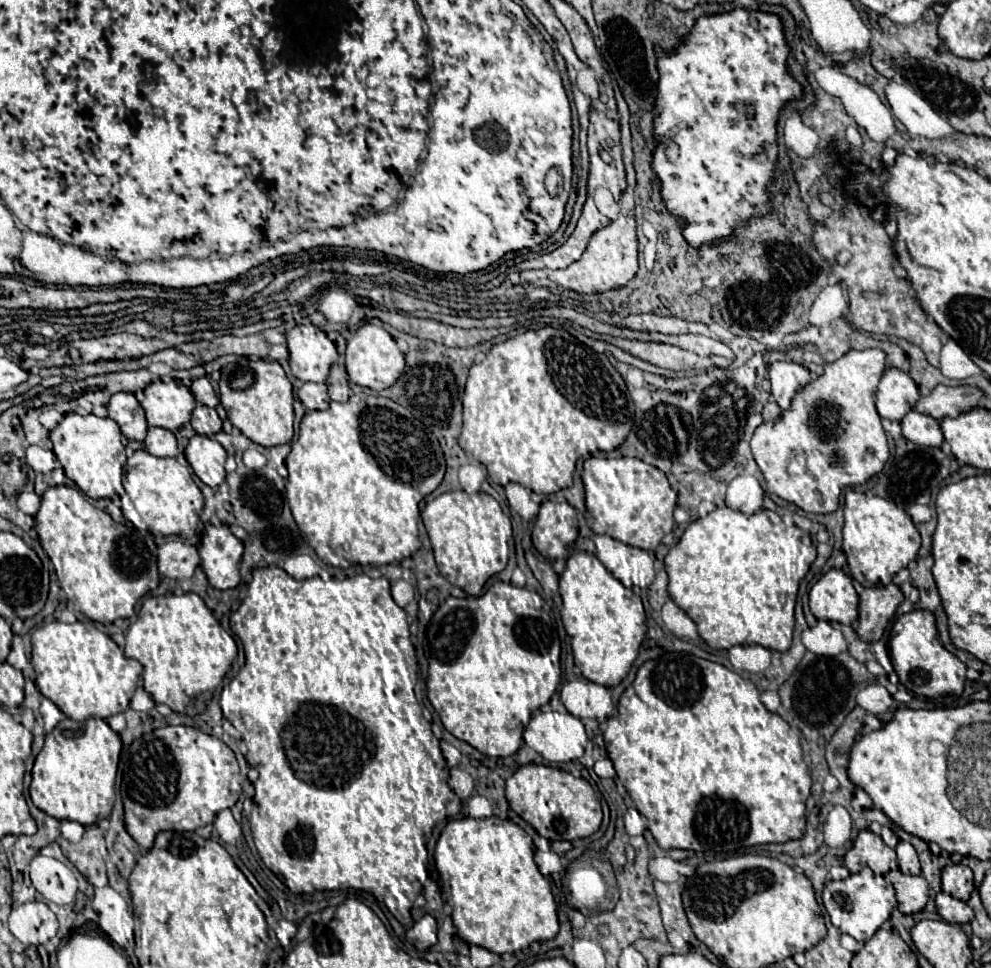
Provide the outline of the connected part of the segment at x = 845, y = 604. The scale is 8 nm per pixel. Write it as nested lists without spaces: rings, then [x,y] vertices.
[[[829,570],[809,592],[809,608],[819,620],[853,624],[857,620],[857,604],[853,580],[843,570]]]

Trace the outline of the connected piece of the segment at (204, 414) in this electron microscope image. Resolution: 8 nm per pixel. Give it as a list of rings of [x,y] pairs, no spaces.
[[[201,404],[195,406],[193,416],[191,416],[191,424],[197,434],[209,436],[209,438],[213,438],[217,432],[221,432],[221,426],[223,426],[217,410],[209,408],[209,406],[201,406]]]

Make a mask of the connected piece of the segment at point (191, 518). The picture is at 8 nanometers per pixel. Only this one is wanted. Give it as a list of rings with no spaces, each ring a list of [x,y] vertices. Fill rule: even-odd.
[[[145,450],[133,452],[125,464],[123,488],[125,493],[121,497],[121,509],[114,507],[110,499],[87,500],[95,507],[107,511],[117,523],[125,524],[126,519],[136,529],[148,531],[155,536],[177,534],[191,538],[195,534],[199,516],[203,512],[203,494],[193,482],[191,470],[179,464],[175,458],[157,458]]]

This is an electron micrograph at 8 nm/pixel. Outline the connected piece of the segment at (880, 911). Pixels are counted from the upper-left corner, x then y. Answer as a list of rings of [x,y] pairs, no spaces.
[[[865,868],[857,874],[851,874],[847,880],[827,882],[823,890],[823,904],[833,926],[837,926],[843,934],[853,936],[855,940],[865,942],[879,930],[885,920],[889,920],[896,901],[892,899],[892,894],[887,894],[887,882],[883,876],[875,876],[869,868]]]

